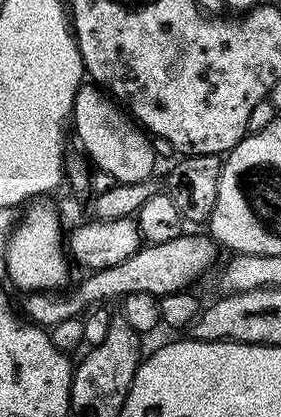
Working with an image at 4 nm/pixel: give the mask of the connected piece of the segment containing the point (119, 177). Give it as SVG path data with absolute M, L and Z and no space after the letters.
M94 83L79 87L72 106L72 127L82 146L96 165L95 168L110 175L116 183L148 181L155 166L155 150L150 137L132 120L131 116Z

